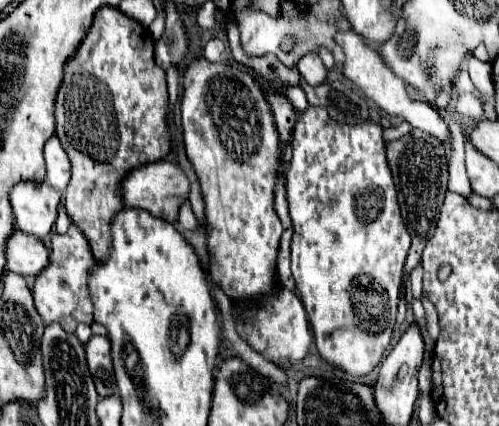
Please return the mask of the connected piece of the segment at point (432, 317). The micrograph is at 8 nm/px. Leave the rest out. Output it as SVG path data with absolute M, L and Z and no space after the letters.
M424 295L422 297L422 303L425 307L428 331L434 345L441 331L441 328L439 327L437 311L435 306Z

